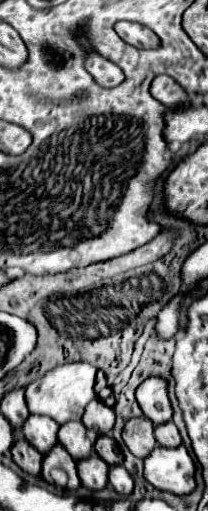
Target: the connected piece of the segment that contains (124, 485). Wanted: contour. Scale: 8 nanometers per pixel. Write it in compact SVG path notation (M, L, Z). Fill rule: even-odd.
M110 467L110 475L108 475L108 483L120 493L120 495L130 495L132 493L132 477L128 475L128 471L124 467Z

